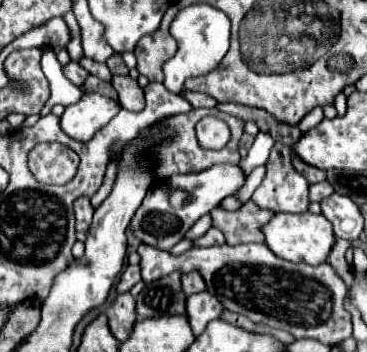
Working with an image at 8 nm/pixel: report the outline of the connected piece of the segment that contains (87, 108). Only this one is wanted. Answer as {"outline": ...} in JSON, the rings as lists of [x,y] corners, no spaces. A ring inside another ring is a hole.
{"outline":[[[84,94],[78,104],[66,106],[60,128],[78,142],[88,142],[102,126],[106,126],[120,106],[102,94]]]}

